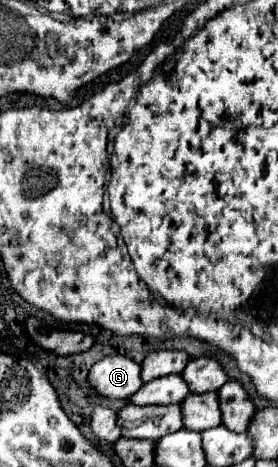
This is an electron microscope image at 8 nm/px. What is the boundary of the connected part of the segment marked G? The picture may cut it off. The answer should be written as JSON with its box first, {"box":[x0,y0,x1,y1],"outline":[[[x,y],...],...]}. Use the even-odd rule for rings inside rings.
{"box":[88,355,142,399],"outline":[[[108,355],[92,365],[88,381],[108,399],[130,399],[142,387],[140,369],[128,355]]]}

